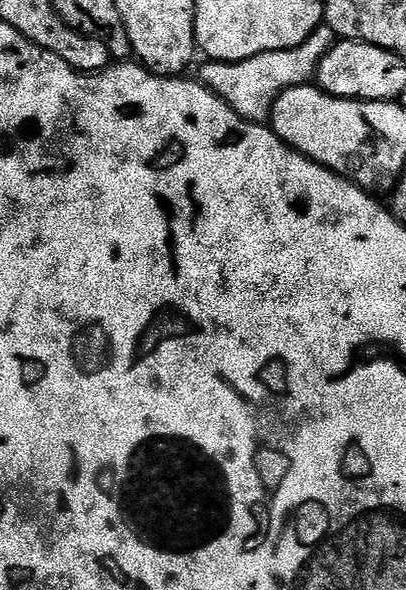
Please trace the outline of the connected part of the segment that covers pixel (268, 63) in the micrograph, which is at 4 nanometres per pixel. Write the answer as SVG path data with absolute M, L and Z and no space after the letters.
M328 26L313 31L303 43L287 50L275 50L255 54L246 60L228 64L222 60L209 60L201 68L200 83L211 89L219 99L227 102L235 114L245 120L265 122L270 119L277 97L289 88L308 85L316 77L317 67L335 43L333 32Z

